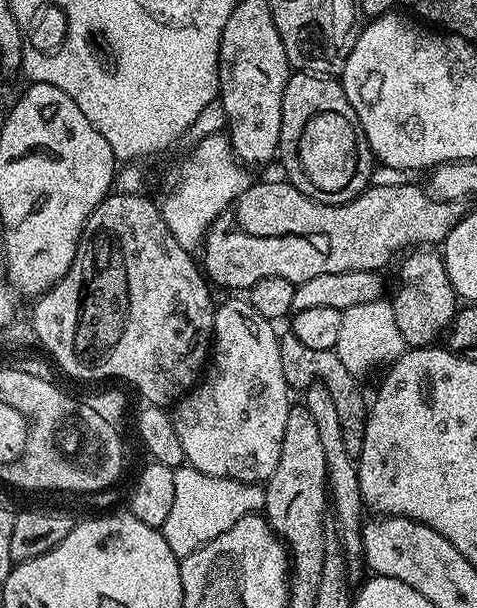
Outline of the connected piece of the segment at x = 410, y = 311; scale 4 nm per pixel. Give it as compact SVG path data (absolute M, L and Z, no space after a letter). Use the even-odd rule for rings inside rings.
M418 246L406 251L400 260L401 269L397 276L401 279L401 285L397 293L391 296L395 322L409 348L428 348L448 333L449 325L459 311L459 297L451 286L451 278L447 278L445 257L440 251L429 246Z

